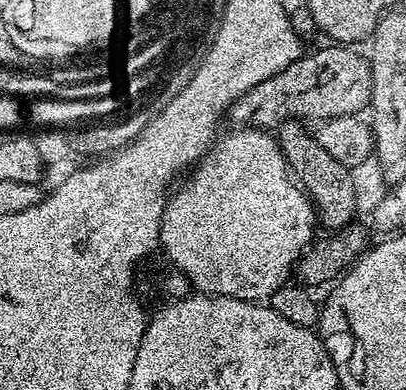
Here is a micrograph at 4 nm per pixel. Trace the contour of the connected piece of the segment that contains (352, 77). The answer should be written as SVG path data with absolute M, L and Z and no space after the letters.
M327 45L321 50L313 49L290 64L290 68L282 68L282 72L270 76L270 80L238 96L227 110L227 117L232 117L240 128L276 128L289 120L325 120L366 111L372 94L371 64L351 45Z

